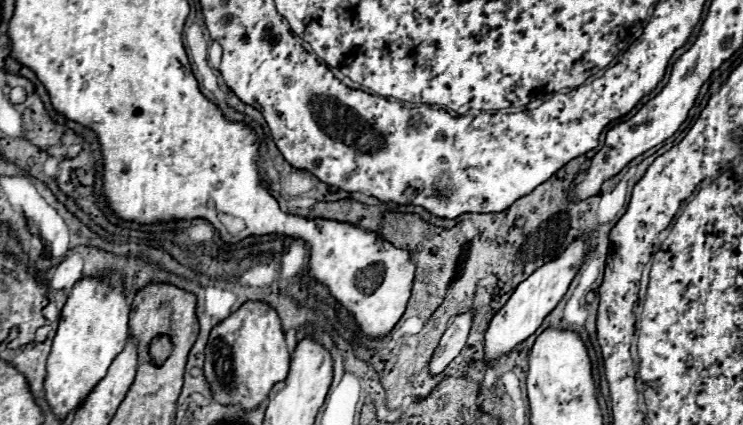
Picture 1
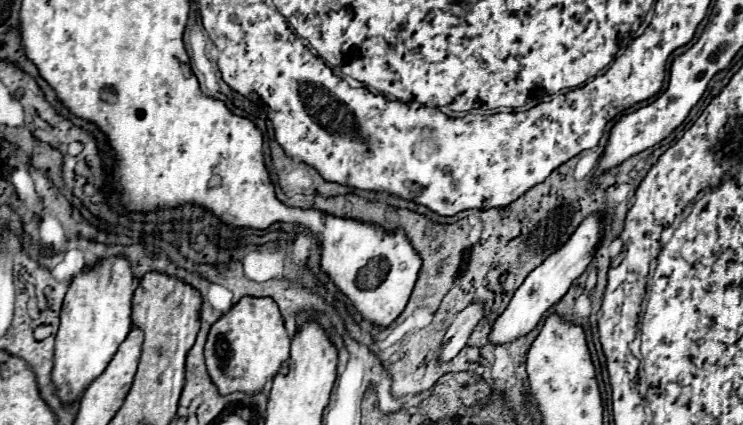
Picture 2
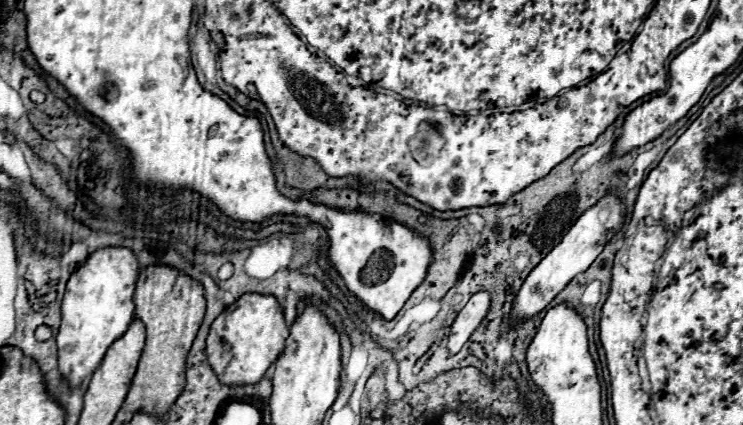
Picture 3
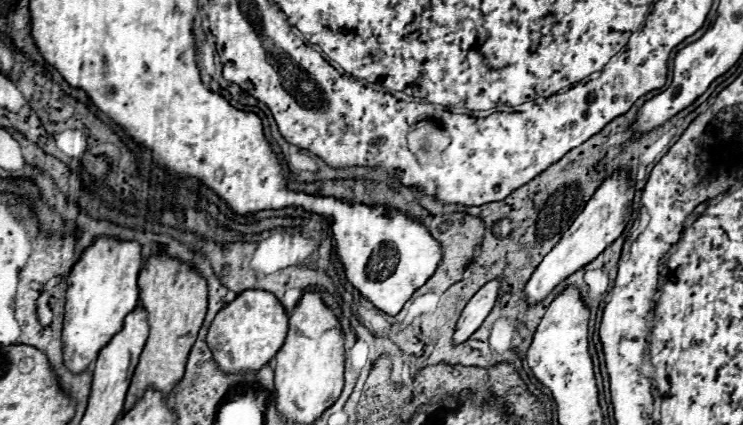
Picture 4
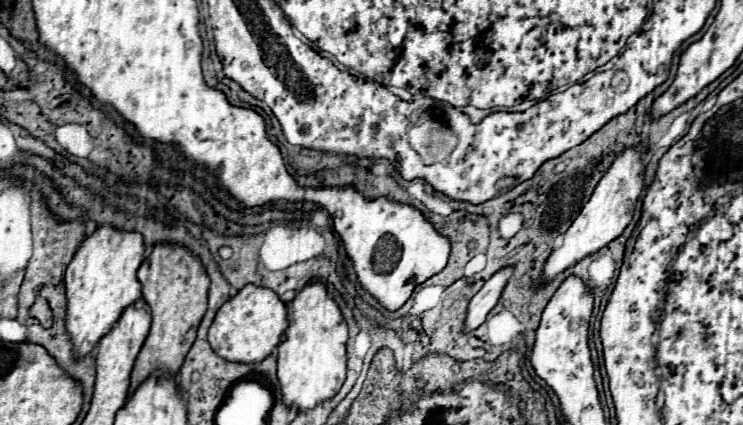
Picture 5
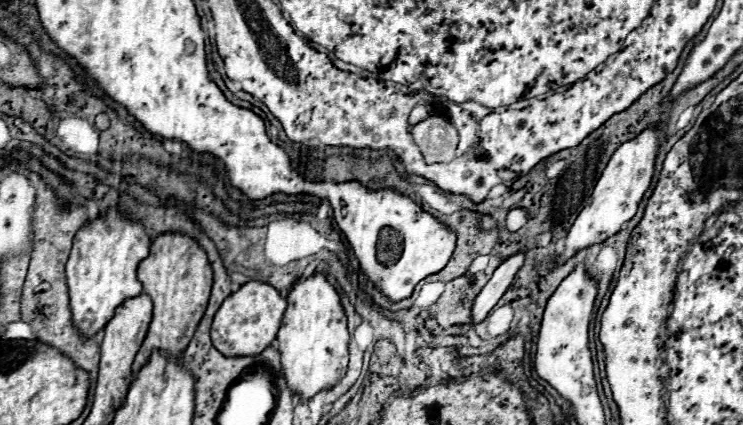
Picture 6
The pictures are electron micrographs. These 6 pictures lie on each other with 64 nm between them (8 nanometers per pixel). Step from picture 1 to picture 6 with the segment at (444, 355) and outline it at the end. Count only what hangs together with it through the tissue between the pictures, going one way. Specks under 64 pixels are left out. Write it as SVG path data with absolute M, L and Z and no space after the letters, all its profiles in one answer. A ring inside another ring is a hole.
M514 254L514 256L510 256L506 262L502 262L494 270L492 278L480 290L480 294L476 296L476 300L472 304L472 324L478 324L478 322L482 322L488 316L488 312L496 306L496 302L508 290L508 286L514 280L514 276L516 276L518 268L522 266L522 262L524 262L524 256L522 254Z

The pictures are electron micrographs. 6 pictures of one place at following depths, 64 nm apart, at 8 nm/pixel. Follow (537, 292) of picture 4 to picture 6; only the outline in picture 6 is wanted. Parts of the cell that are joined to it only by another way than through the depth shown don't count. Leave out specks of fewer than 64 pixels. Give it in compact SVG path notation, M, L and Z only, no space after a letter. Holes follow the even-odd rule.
M648 128L642 134L638 134L634 140L624 142L614 152L614 156L610 158L608 166L604 168L600 180L596 182L588 204L582 208L576 222L572 224L572 228L566 236L566 248L556 256L556 264L564 264L564 260L570 260L576 252L586 250L594 244L606 242L610 236L620 232L628 220L632 220L644 192L650 186L656 152L658 152L662 140L664 140L664 132L660 128L658 130Z

